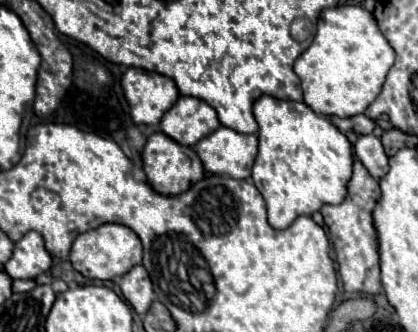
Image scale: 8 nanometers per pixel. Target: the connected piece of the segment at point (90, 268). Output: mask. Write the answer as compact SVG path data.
M104 223L96 229L80 233L74 239L72 249L70 249L70 261L72 261L74 269L80 271L84 277L106 281L106 279L124 275L134 265L142 263L142 243L130 227L118 225L118 223Z

